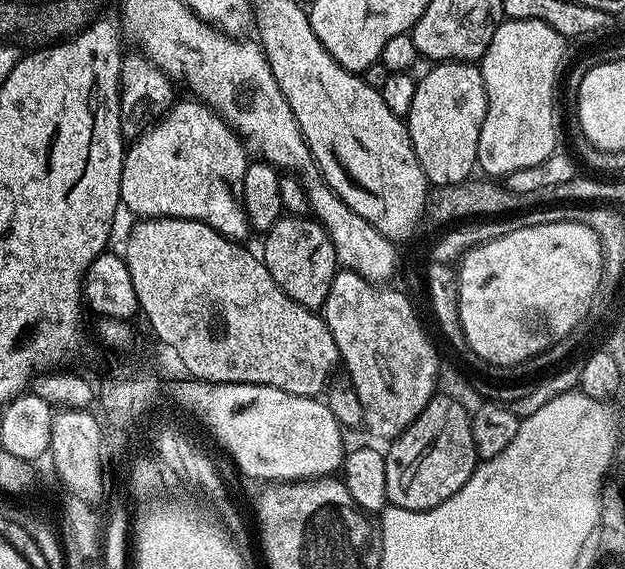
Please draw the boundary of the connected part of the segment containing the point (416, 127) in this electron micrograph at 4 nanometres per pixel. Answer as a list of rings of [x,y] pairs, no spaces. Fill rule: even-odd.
[[[440,62],[417,79],[416,96],[406,115],[406,131],[431,187],[460,184],[475,173],[478,165],[480,128],[486,115],[486,89],[482,71],[473,62]]]

